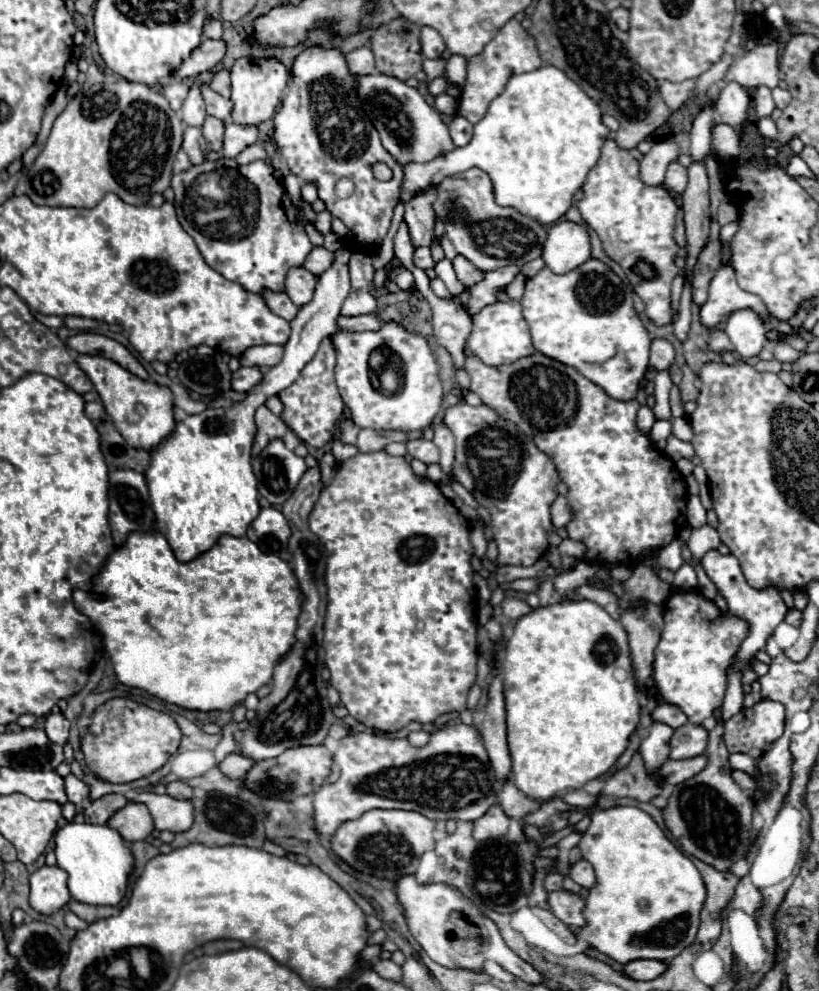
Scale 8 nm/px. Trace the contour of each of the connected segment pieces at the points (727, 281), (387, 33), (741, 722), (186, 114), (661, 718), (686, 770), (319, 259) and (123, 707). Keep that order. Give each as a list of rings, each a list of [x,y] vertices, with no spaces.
[[[723,264],[715,272],[715,278],[711,280],[707,302],[701,306],[701,322],[707,328],[713,328],[727,322],[729,316],[737,310],[751,310],[763,322],[771,322],[771,324],[777,322],[757,294],[745,292],[739,288],[733,266]]]
[[[405,18],[381,24],[371,36],[377,70],[403,82],[415,76],[423,64],[419,32],[421,28]]]
[[[763,700],[753,708],[745,708],[739,716],[725,722],[725,746],[729,752],[765,752],[773,746],[777,738],[781,738],[785,728],[785,706],[781,702]]]
[[[201,72],[199,76],[193,78],[193,84],[189,88],[189,96],[181,108],[181,116],[183,116],[183,122],[189,124],[189,126],[201,126],[203,120],[205,120],[205,100],[203,100],[203,94],[201,94],[201,86],[203,82],[205,84],[211,84],[213,80],[213,72]]]
[[[657,704],[657,708],[651,710],[651,718],[653,722],[661,722],[661,724],[667,724],[671,726],[673,730],[687,724],[687,716],[677,708],[677,706],[671,706],[671,704]]]
[[[695,756],[689,760],[669,760],[667,766],[663,766],[663,778],[669,784],[679,784],[685,782],[689,778],[693,778],[695,774],[699,774],[703,768],[707,766],[707,756]]]
[[[313,248],[313,252],[307,256],[305,268],[315,276],[319,276],[331,266],[331,262],[333,262],[333,252],[329,252],[327,248]]]
[[[113,698],[93,712],[91,724],[81,738],[81,752],[93,776],[111,784],[125,784],[159,770],[177,752],[179,742],[181,730],[169,714],[129,698]]]

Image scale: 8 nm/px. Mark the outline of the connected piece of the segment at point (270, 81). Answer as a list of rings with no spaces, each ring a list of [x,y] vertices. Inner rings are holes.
[[[257,56],[239,58],[231,68],[231,100],[235,102],[233,122],[247,126],[269,120],[275,114],[287,90],[287,80],[289,70],[279,58],[257,58]]]

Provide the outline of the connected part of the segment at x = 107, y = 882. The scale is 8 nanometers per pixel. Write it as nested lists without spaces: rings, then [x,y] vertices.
[[[69,822],[55,834],[57,866],[69,874],[69,892],[77,902],[119,906],[127,894],[127,878],[133,872],[133,852],[121,834],[107,824],[77,824]]]

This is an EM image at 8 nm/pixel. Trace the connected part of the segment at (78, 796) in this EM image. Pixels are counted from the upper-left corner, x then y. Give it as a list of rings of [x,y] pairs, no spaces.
[[[73,774],[65,776],[65,792],[73,804],[81,804],[83,800],[87,800],[87,786],[83,786],[83,782],[79,782]]]

